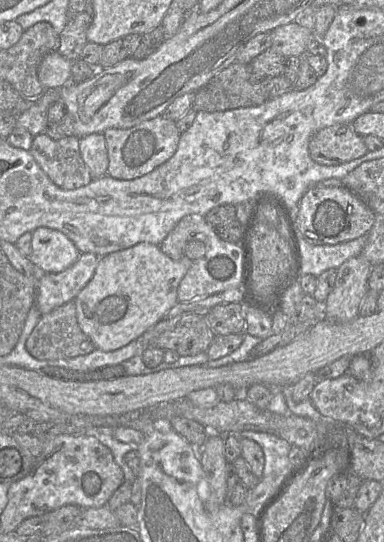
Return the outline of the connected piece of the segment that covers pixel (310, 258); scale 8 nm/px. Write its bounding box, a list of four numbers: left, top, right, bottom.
[296,227,367,277]

